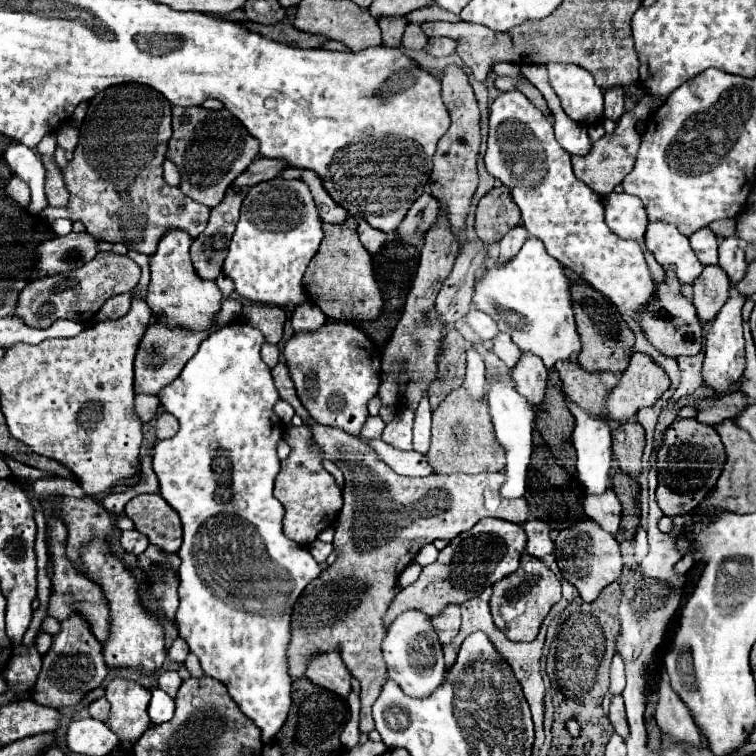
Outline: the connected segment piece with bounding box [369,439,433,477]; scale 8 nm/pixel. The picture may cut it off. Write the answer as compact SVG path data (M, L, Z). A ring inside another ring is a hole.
M369 441L371 447L381 455L381 459L399 475L409 475L409 477L423 477L423 475L431 475L433 469L427 463L425 455L417 453L417 451L399 451L383 441Z

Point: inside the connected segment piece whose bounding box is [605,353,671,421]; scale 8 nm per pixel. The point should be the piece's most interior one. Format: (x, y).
(643, 383)

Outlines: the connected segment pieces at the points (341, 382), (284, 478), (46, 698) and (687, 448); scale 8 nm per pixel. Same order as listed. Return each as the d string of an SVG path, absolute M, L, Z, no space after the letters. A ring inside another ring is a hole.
M327 321L319 331L295 333L283 351L297 395L309 415L329 427L359 435L367 419L367 403L381 383L381 351L369 337L347 321Z
M287 425L283 439L289 443L291 453L281 461L281 471L275 477L275 497L285 507L285 535L301 545L309 545L323 529L335 523L335 517L339 515L343 505L343 497L333 475L323 469L319 451L315 451L311 445L311 429L307 425Z
M71 615L61 623L61 631L53 637L53 647L43 655L43 669L35 683L31 699L47 707L69 707L77 705L89 691L97 689L107 675L107 665L103 661L101 643L93 637L87 621L81 615Z
M677 419L665 431L665 443L659 449L657 461L659 461L657 465L659 475L663 475L659 477L657 503L665 515L675 517L695 509L709 495L711 487L715 487L723 471L725 449L717 431L711 425L703 425L697 419Z

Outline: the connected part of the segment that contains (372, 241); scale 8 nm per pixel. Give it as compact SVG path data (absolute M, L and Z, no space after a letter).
M361 221L357 231L359 231L359 237L361 237L363 247L365 247L371 255L379 253L379 251L381 251L381 247L383 247L383 245L387 245L387 241L389 241L387 233L383 233L383 231L379 231L379 229L371 227L367 221Z

